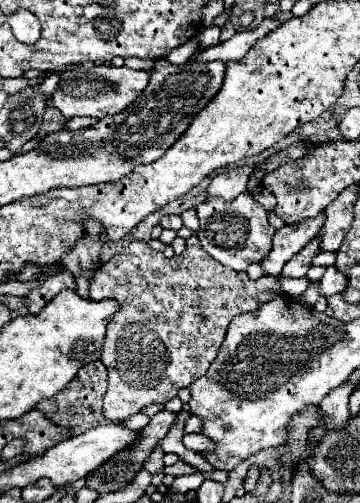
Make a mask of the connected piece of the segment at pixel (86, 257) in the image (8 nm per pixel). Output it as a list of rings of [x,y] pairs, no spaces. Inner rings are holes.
[[[86,221],[86,237],[80,239],[74,249],[70,253],[64,255],[62,265],[76,277],[78,281],[78,295],[88,299],[88,289],[90,283],[96,275],[96,271],[100,269],[98,261],[100,261],[100,249],[102,249],[102,241],[100,241],[102,229],[98,221]]]

